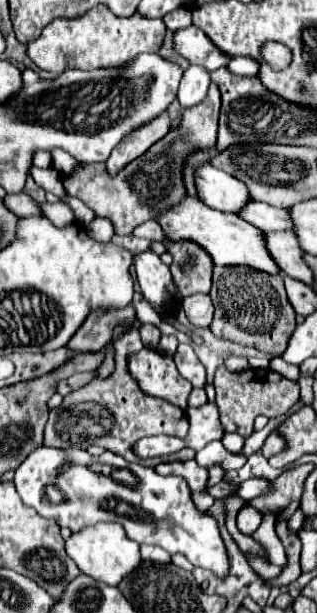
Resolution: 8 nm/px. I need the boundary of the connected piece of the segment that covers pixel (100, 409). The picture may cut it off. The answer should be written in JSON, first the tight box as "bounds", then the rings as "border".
{"bounds":[44,328,188,464],"border":[[[136,328],[126,332],[120,340],[114,344],[114,360],[116,368],[108,378],[98,378],[92,380],[90,384],[70,392],[64,396],[62,404],[54,410],[50,410],[50,420],[44,430],[44,446],[54,446],[54,448],[88,448],[98,442],[98,446],[104,446],[106,450],[112,450],[120,454],[128,462],[142,464],[142,458],[134,454],[134,444],[144,438],[144,436],[154,436],[154,434],[168,434],[176,438],[186,438],[188,434],[188,422],[186,414],[172,406],[170,402],[166,404],[160,398],[152,398],[148,394],[142,394],[138,384],[128,372],[128,356],[136,354],[142,350],[140,334]]]}

